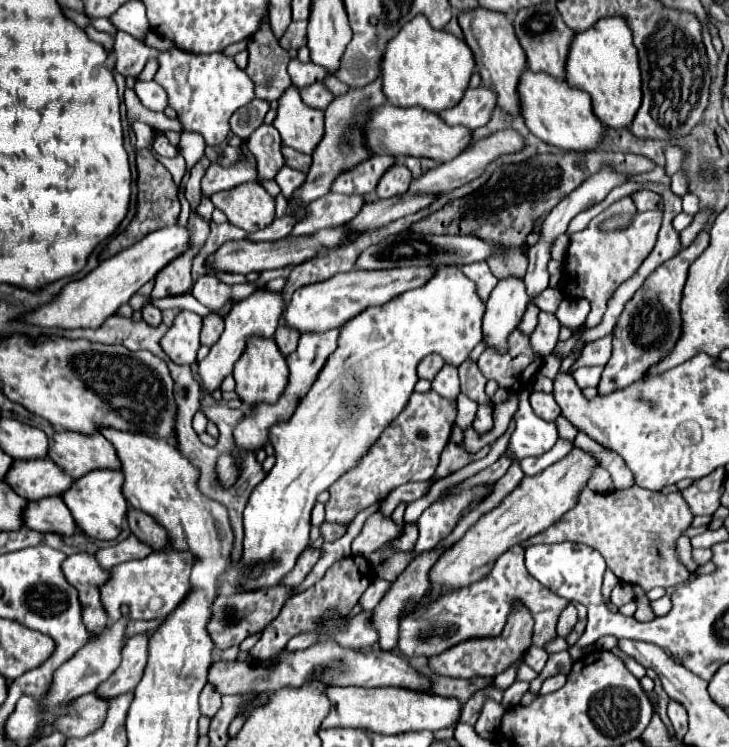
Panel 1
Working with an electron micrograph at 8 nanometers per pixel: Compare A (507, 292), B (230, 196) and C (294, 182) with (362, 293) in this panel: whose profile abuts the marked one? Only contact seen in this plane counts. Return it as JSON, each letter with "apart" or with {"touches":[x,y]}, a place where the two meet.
{"A":"apart","B":"apart","C":"apart"}

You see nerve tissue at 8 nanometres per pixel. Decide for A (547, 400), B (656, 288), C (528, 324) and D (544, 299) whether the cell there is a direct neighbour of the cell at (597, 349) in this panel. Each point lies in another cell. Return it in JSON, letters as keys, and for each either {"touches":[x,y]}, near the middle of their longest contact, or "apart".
{"A":"apart","B":{"touches":[610,352]},"C":"apart","D":"apart"}

